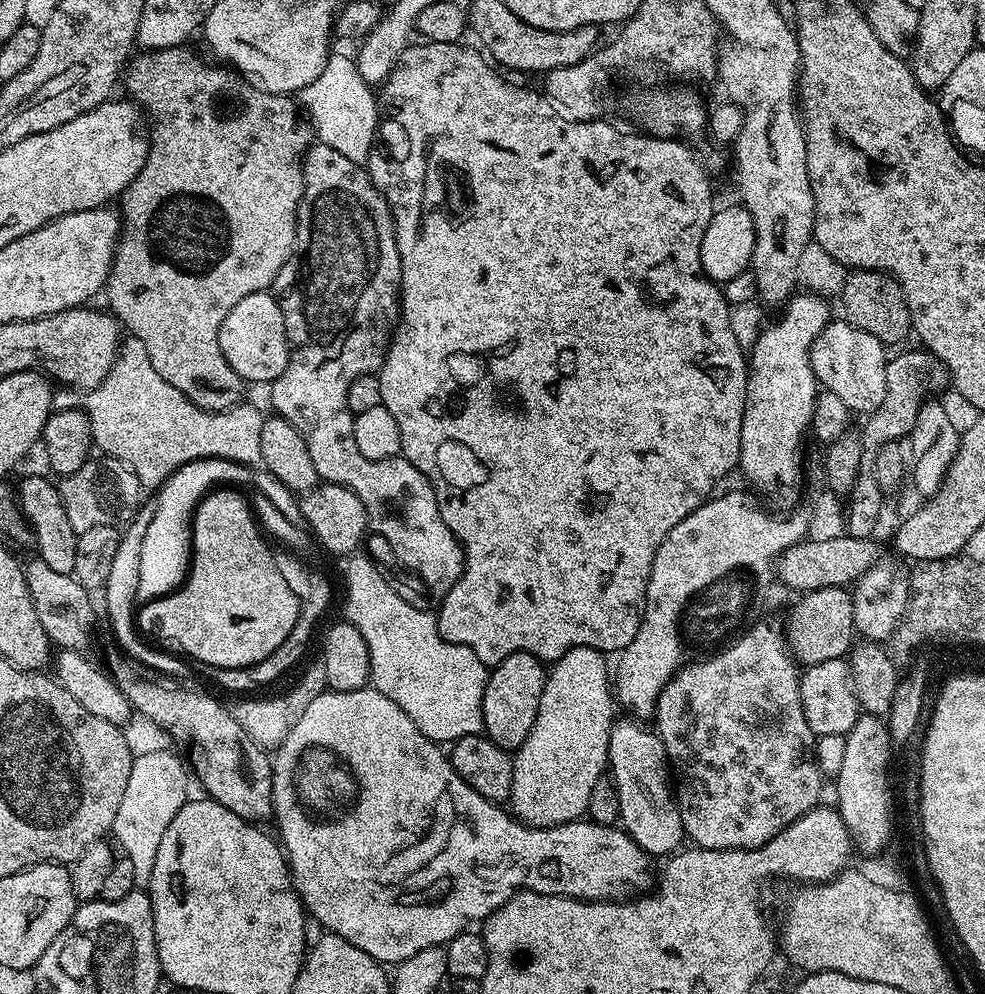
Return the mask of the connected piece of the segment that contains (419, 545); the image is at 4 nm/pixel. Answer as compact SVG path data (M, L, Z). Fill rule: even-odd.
M319 142L313 143L308 151L304 153L304 189L300 205L296 211L296 241L292 247L290 258L278 270L276 281L272 283L271 291L280 304L280 309L286 322L286 334L288 335L288 365L282 374L273 380L270 385L272 391L272 404L275 415L281 416L298 434L302 434L302 442L306 442L306 450L310 450L310 462L314 462L314 470L321 481L330 484L341 484L346 486L366 506L369 525L388 543L390 551L396 555L396 560L400 564L405 564L430 591L436 595L436 598L443 598L458 582L458 578L464 573L464 549L456 541L456 536L444 522L442 514L438 514L438 498L434 494L434 486L409 460L405 460L403 455L395 456L389 460L371 460L362 458L358 454L358 446L354 442L354 426L352 421L354 413L348 409L346 394L350 390L350 382L359 376L370 376L379 373L380 367L384 365L384 355L388 352L388 343L392 340L392 333L396 331L397 324L400 323L400 255L396 245L396 227L392 221L392 211L389 210L388 204L384 201L379 190L372 184L372 179L368 177L367 171L361 165L350 162L346 154L338 154L338 150L330 150L330 146Z

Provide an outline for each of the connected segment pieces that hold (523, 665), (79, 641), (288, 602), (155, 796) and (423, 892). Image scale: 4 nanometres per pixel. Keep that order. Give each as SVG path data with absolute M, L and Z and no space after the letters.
M515 652L501 664L495 665L488 673L486 690L482 694L483 735L499 748L520 748L522 742L526 742L526 734L530 734L530 726L534 726L534 718L542 702L542 690L547 681L545 661L529 652Z
M32 558L29 564L23 565L23 569L36 617L38 622L42 622L42 630L49 641L57 649L83 653L92 640L92 623L96 620L92 600L88 597L91 596L89 589L83 588L73 575L67 576L50 570L50 566L46 566L46 562L39 558Z
M224 492L224 496L212 496L212 500L208 500L204 508L200 508L200 520L196 520L196 572L192 572L192 584L188 584L188 588L184 588L180 596L172 596L172 600L160 600L160 604L152 604L152 608L144 612L144 628L148 628L148 632L164 636L164 640L176 640L180 648L188 648L188 652L192 652L192 656L200 656L201 661L212 660L212 664L237 664L241 670L247 670L252 664L262 662L262 658L274 654L274 650L278 650L278 646L286 642L286 634L294 630L294 622L298 622L300 612L300 599L290 590L286 580L280 580L280 576L276 576L276 568L272 568L268 552L264 552L264 544L260 544L260 536L256 536L256 524L252 521L252 516L248 516L250 509L244 508L244 504L236 500L236 496L228 496L228 492Z
M150 750L133 757L130 779L110 830L117 840L117 847L122 848L121 853L133 863L134 884L138 890L148 888L162 834L177 810L187 803L189 794L184 766L172 753Z
M365 686L353 692L323 692L303 711L284 741L271 753L272 820L280 831L278 840L286 853L292 885L300 896L305 913L311 919L313 916L331 935L346 938L346 942L358 946L358 950L366 950L366 954L370 954L370 958L374 958L379 964L395 966L418 954L418 950L447 945L448 941L471 925L468 924L471 920L487 920L515 892L521 890L541 892L547 896L570 896L574 900L589 902L623 902L633 893L644 894L653 887L653 861L647 852L629 838L623 827L593 824L591 820L581 818L553 828L529 828L505 809L504 813L499 803L487 800L485 796L478 794L478 790L469 786L454 770L445 749L443 752L440 748L443 747L437 741L428 740L426 734L422 734L422 730L418 730L414 722L410 722L406 710L402 710L398 702L390 702L386 694Z

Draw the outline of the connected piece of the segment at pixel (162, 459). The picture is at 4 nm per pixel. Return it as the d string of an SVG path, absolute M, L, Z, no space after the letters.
M128 338L121 343L116 361L97 388L87 389L88 396L82 403L88 413L92 443L103 455L121 460L140 480L141 489L159 490L171 475L186 463L202 459L226 459L235 463L256 466L260 464L262 450L262 422L265 413L260 413L252 404L241 402L224 412L207 412L190 402L170 382L158 378L158 370L150 366L150 358L142 342Z

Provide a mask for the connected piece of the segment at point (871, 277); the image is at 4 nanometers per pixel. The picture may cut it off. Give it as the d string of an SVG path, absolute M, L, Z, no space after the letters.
M871 268L849 271L840 287L838 299L844 307L843 319L858 330L866 330L866 334L874 334L874 338L881 340L885 346L892 346L904 335L909 335L912 319L906 298L902 294L902 286L898 286L896 279L887 272Z

